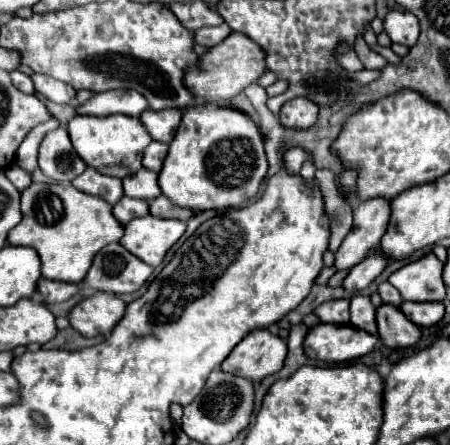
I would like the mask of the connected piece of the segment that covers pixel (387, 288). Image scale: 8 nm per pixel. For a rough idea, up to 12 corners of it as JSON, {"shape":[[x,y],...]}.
{"shape":[[390,282],[378,286],[378,294],[388,304],[404,302]]}

